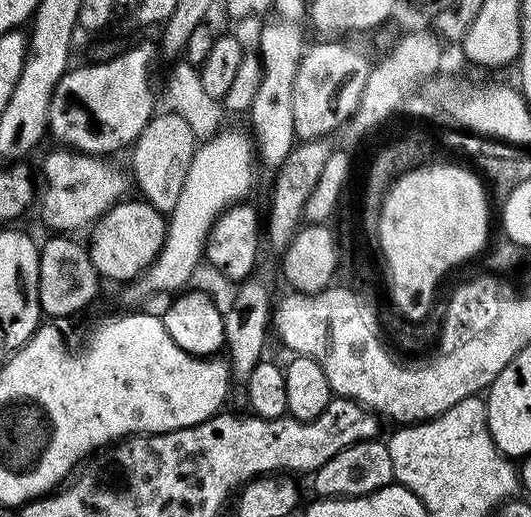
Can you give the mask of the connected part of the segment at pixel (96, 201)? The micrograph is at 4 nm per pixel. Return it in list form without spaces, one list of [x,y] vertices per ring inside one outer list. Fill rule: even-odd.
[[[54,147],[47,155],[42,165],[42,177],[40,173],[41,184],[42,181],[46,184],[40,189],[40,205],[42,201],[42,217],[54,228],[51,230],[74,231],[70,229],[78,229],[86,220],[101,217],[111,205],[127,196],[127,174],[106,161],[109,160],[65,147]]]

